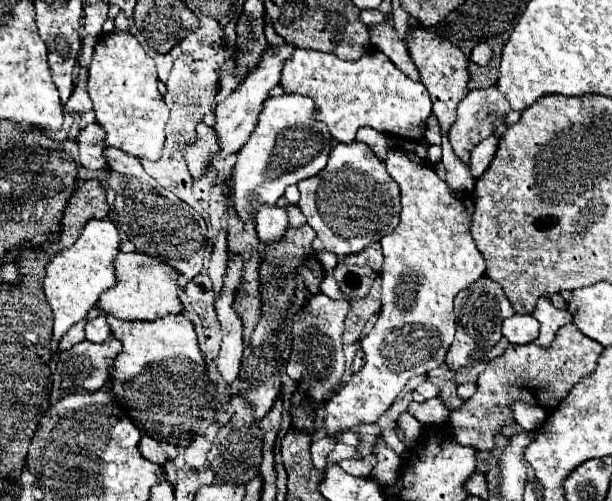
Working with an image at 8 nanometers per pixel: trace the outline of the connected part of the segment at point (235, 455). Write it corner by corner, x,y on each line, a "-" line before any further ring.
234,395
232,399
232,407
234,407
234,417
232,421
220,429
210,453
208,453
208,463
210,467
216,469
216,475
220,481
224,483
232,483
232,485
246,485
260,469
260,461
262,461
262,427
260,423
256,423
252,419
252,405
246,403
246,399
242,395

